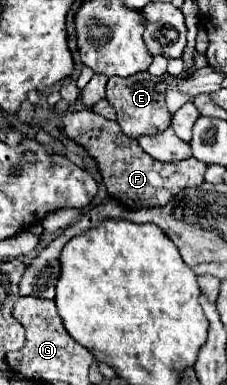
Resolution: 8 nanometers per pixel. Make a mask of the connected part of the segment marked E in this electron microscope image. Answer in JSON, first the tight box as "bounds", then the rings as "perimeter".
{"bounds":[107,71,171,139],"perimeter":[[[147,71],[125,79],[111,77],[107,83],[107,101],[117,111],[117,123],[121,125],[121,131],[131,139],[137,139],[141,135],[157,135],[171,125],[171,115],[167,111],[165,95],[167,95],[165,83],[161,83],[159,77],[153,77]]]}

